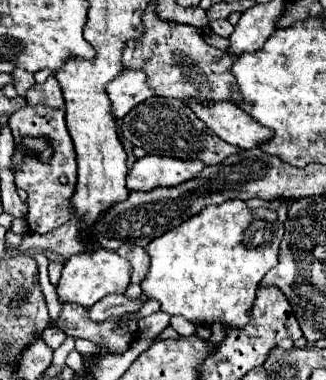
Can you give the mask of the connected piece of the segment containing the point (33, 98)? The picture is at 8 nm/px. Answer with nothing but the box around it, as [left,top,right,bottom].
[27,75,65,107]

